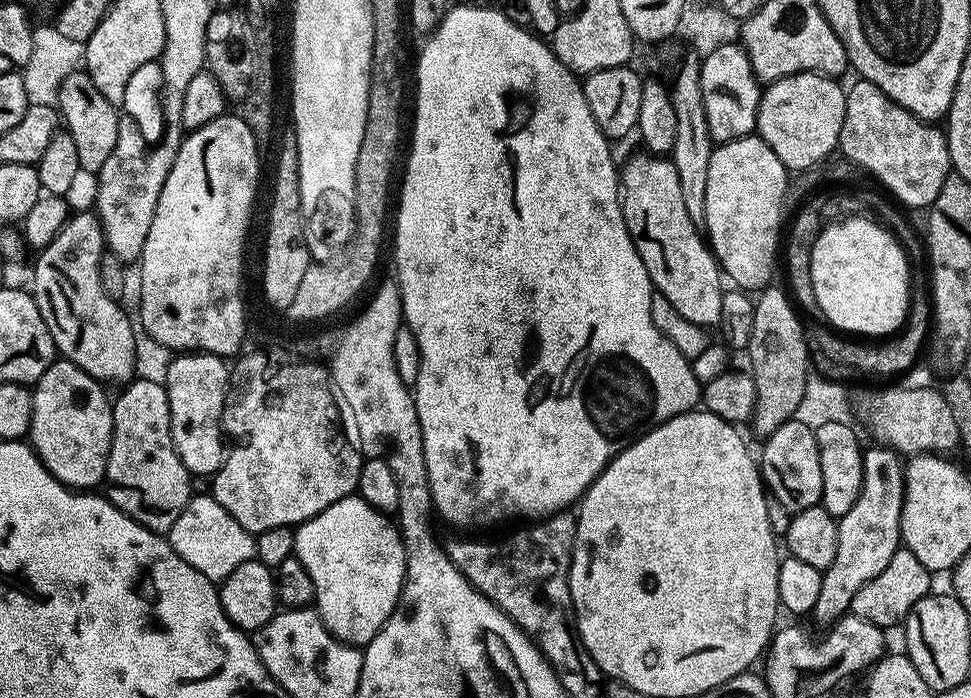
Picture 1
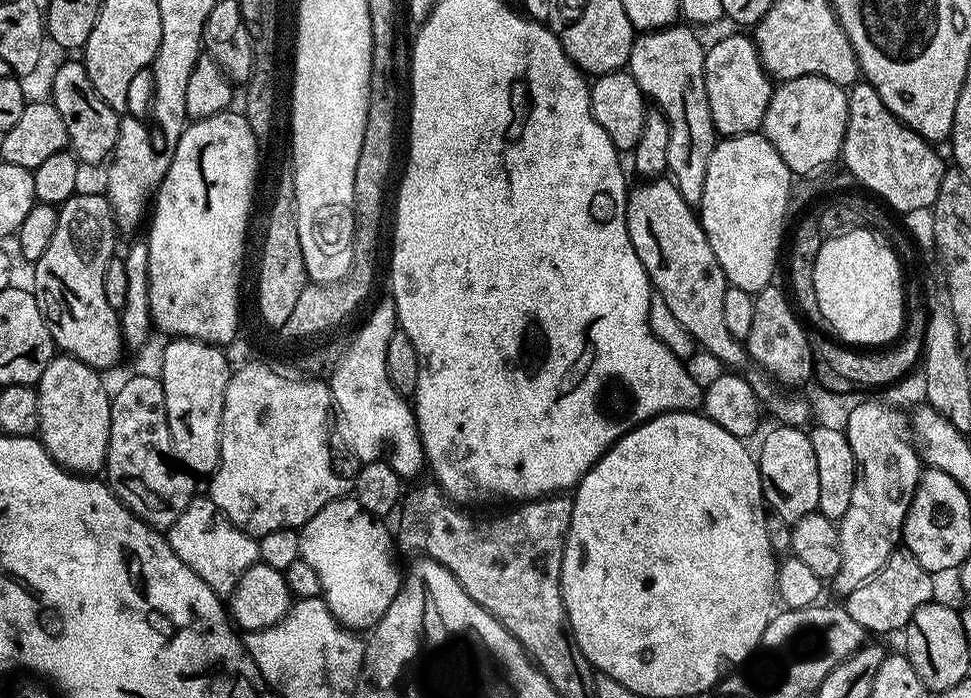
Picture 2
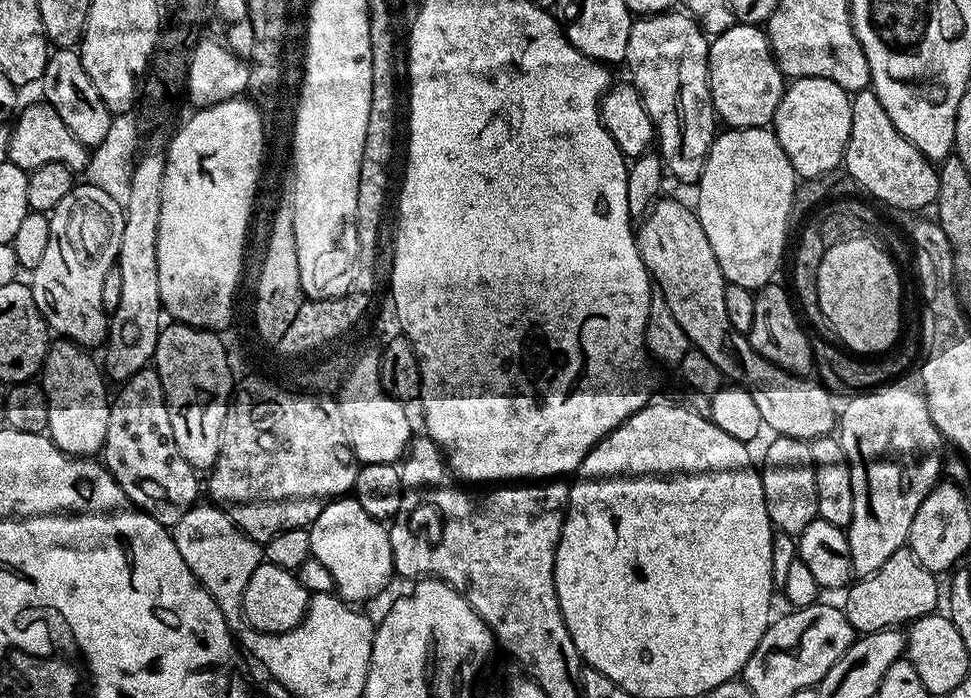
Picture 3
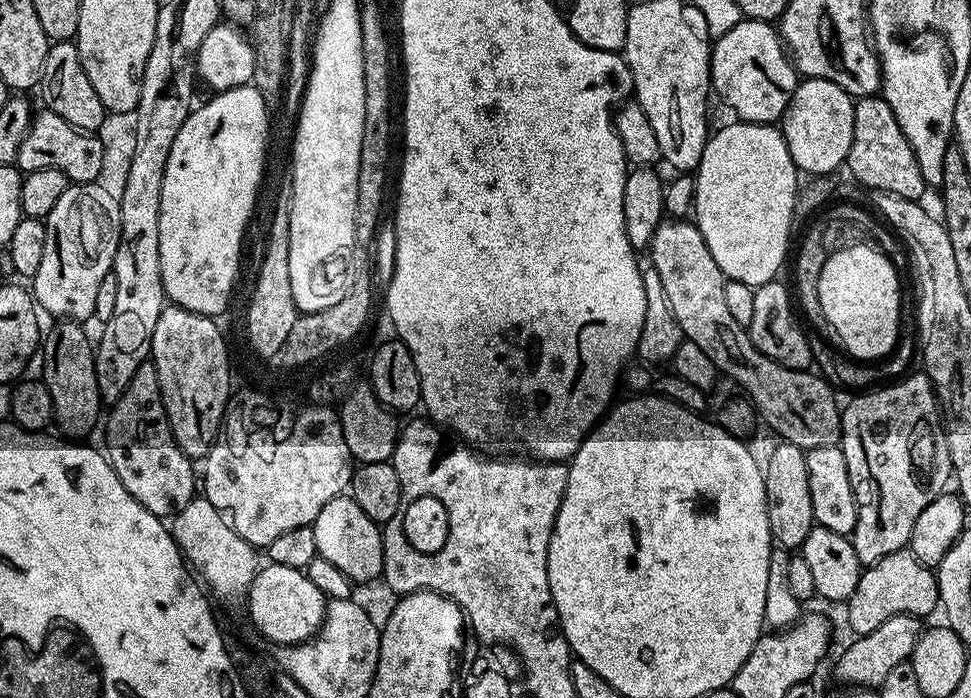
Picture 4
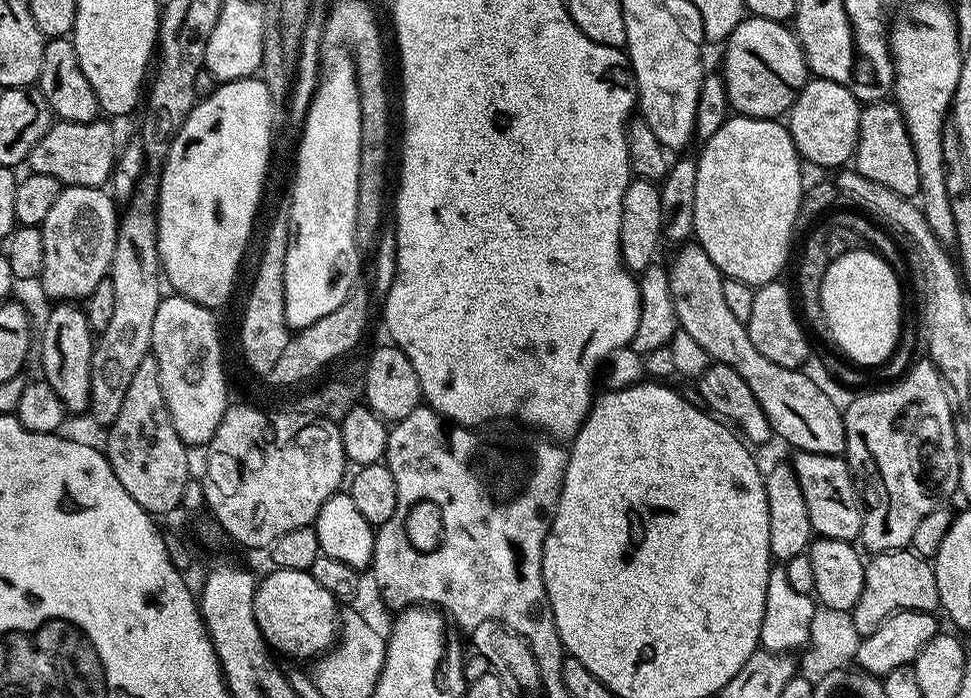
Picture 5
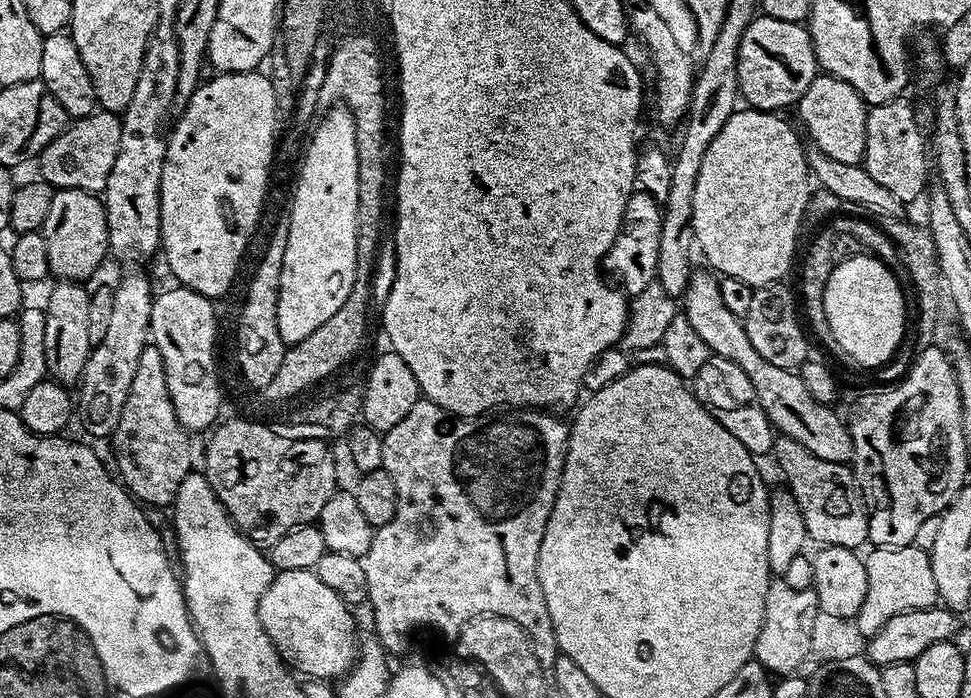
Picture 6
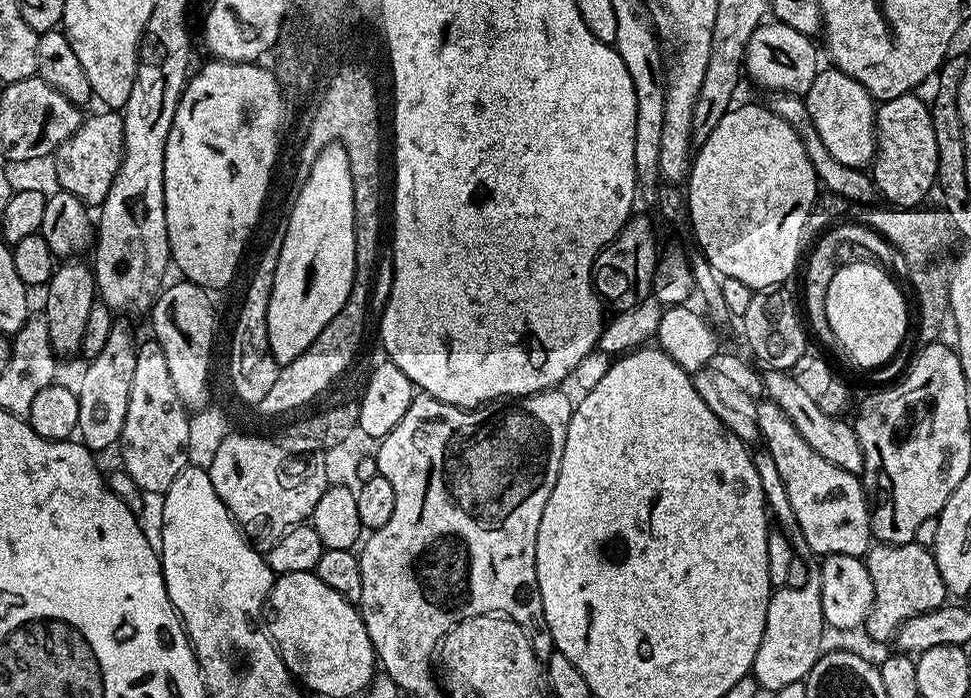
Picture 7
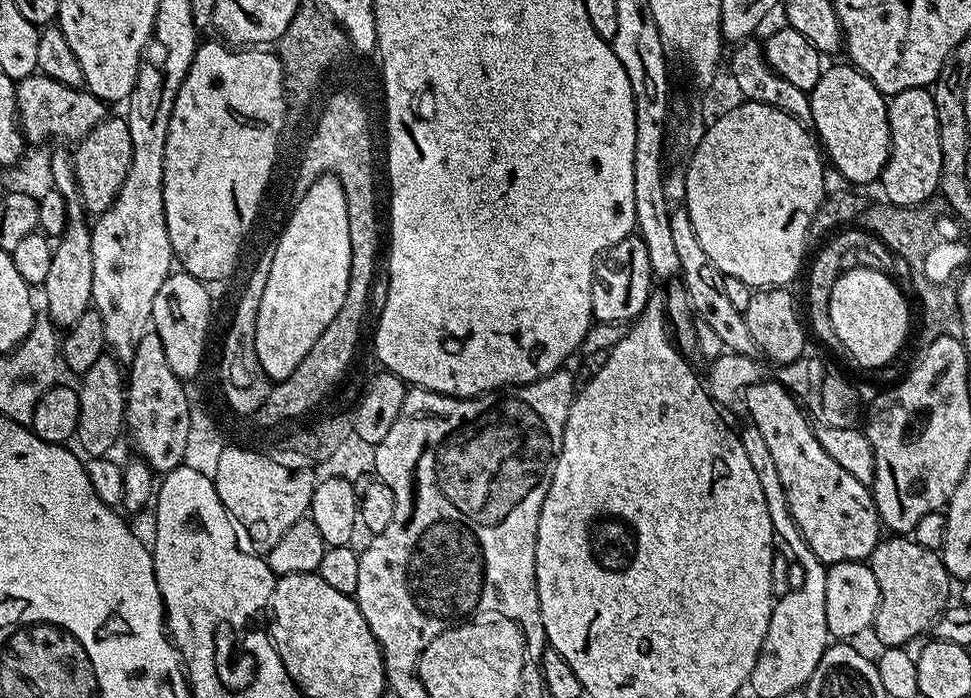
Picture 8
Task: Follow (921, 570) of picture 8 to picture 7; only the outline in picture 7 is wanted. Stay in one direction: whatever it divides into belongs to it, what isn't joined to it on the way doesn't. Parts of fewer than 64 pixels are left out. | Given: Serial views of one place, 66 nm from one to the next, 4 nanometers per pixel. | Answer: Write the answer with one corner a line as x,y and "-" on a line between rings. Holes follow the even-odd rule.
873,543
866,553
868,573
874,582
874,602
863,631
868,631
872,640
891,641
897,630
910,618
935,608
943,608
948,591
938,574
936,557
925,545

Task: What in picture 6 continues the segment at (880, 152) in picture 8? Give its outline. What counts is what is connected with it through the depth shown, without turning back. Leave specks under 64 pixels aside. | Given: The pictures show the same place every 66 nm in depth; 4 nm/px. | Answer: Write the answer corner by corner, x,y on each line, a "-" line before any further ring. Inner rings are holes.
827,74
817,75
816,80
814,82
810,82
810,90
806,90
806,94
802,94
798,108
799,111
804,111
804,113
800,116
800,120
804,123
805,130
808,131
809,137
807,139
811,141
811,143
816,144
818,146
818,150
822,150
822,154
830,154
830,158
835,158
838,162
846,162
847,164
863,161
864,151
866,150
866,118
868,117
868,108
864,103
864,99
854,90
854,86
850,86
846,82
842,82
838,78
834,78

